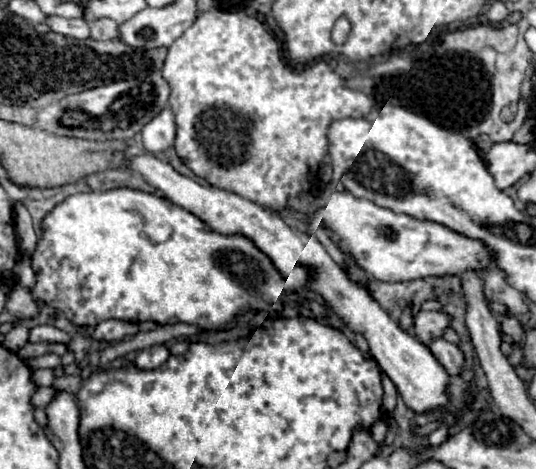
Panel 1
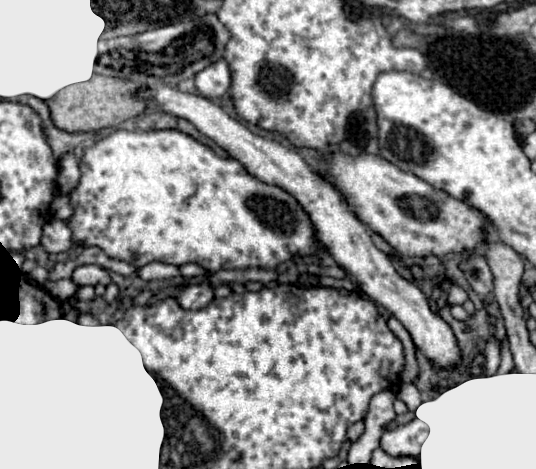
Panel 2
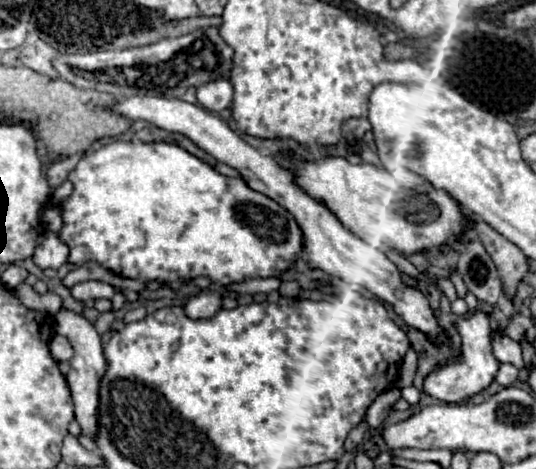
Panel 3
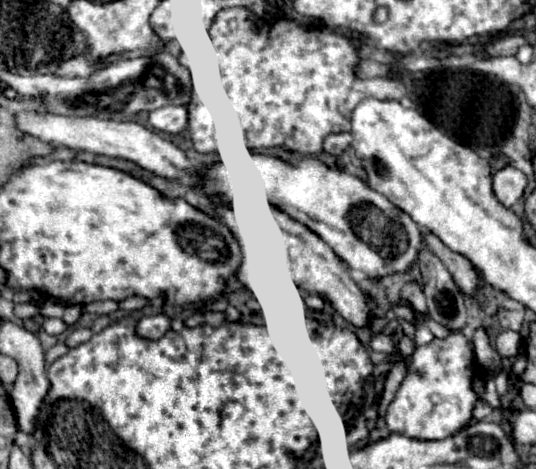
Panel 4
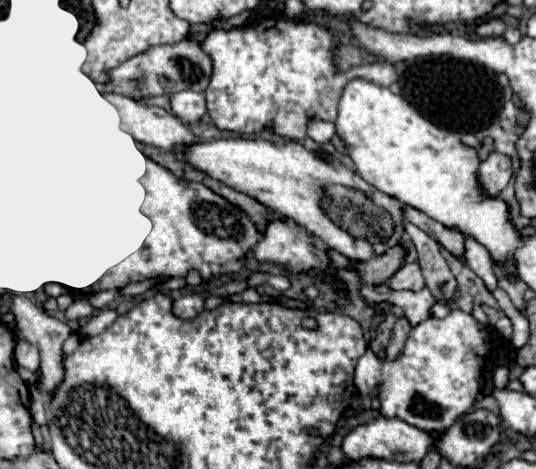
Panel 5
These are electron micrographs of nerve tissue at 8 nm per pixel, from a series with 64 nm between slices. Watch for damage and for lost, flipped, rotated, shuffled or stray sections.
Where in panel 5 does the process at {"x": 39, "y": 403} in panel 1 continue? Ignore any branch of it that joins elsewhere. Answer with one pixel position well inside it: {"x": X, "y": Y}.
{"x": 27, "y": 356}

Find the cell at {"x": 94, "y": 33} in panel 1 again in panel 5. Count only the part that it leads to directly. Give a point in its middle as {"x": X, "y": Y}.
{"x": 121, "y": 32}

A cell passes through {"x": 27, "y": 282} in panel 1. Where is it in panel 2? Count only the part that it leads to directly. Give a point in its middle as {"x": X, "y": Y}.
{"x": 61, "y": 205}

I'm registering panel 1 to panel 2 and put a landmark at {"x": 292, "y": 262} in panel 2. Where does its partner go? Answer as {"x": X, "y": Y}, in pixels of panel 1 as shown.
{"x": 251, "y": 311}

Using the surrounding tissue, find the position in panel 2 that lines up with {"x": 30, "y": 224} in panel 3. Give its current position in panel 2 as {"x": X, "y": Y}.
{"x": 30, "y": 209}

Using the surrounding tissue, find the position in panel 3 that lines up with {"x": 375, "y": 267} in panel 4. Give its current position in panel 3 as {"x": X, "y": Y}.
{"x": 400, "y": 235}

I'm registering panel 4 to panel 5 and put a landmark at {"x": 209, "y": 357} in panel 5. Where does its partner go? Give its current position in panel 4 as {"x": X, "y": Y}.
{"x": 177, "y": 375}

